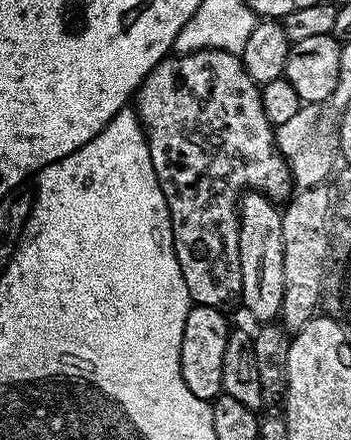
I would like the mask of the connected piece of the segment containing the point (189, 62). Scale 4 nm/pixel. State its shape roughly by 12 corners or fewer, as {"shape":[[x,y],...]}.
{"shape":[[176,53],[134,98],[193,302],[241,300],[238,202],[293,192],[260,85]]}

